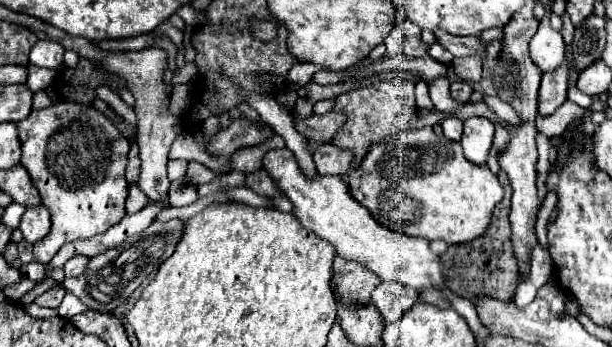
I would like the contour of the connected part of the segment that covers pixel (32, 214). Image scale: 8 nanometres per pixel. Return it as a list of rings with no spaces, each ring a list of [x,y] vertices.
[[[43,205],[25,207],[25,213],[19,223],[19,231],[23,233],[23,237],[29,243],[35,243],[35,241],[39,241],[39,237],[45,237],[49,233],[49,227],[51,227],[49,213]]]

